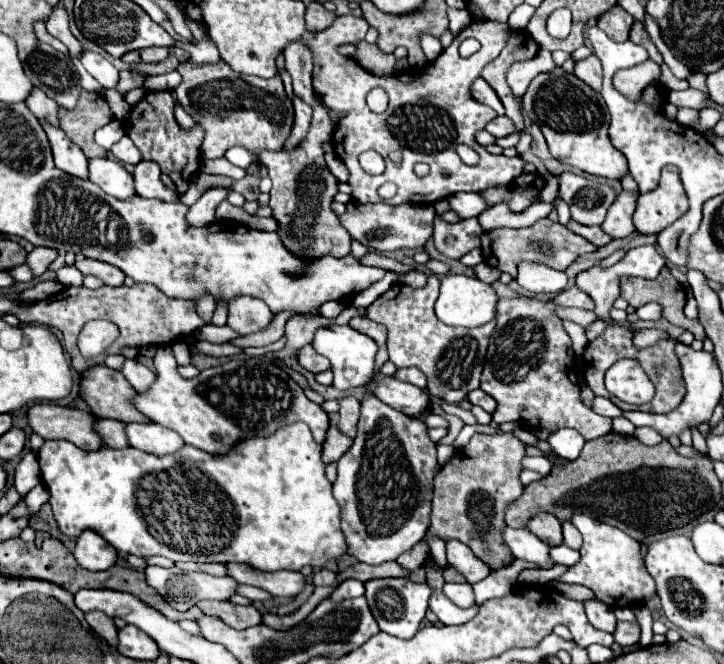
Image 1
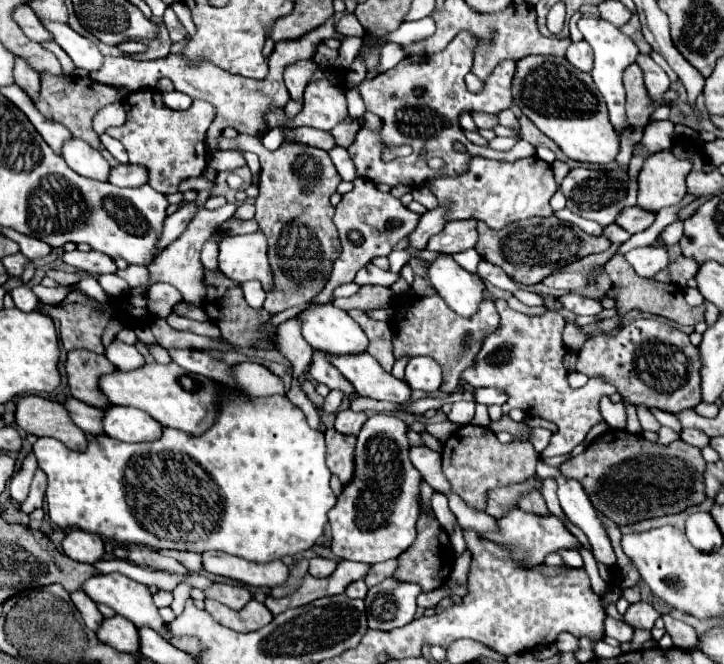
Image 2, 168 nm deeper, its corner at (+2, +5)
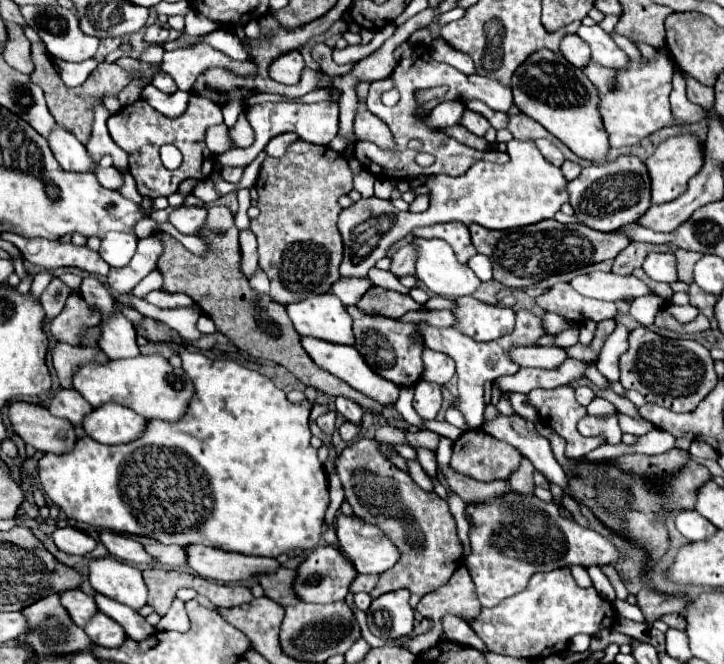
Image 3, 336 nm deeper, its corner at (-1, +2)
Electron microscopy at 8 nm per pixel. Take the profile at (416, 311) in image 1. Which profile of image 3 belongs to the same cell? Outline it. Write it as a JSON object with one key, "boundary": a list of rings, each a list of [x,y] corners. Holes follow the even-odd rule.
{"boundary":[[[461,296],[455,302],[457,302],[457,306],[453,308],[455,324],[451,328],[459,330],[461,334],[467,334],[477,342],[501,338],[507,334],[507,330],[513,328],[515,312],[511,308],[493,306],[473,296]]]}

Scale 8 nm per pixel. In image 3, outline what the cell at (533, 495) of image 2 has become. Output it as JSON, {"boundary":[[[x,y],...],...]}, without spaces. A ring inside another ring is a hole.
{"boundary":[[[523,458],[521,466],[515,470],[515,474],[509,478],[509,484],[511,484],[511,490],[517,492],[517,494],[533,494],[535,490],[535,482],[533,482],[533,464]]]}

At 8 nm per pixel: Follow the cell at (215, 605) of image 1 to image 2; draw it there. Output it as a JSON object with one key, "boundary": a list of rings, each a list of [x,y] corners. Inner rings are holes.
{"boundary":[[[206,601],[206,611],[224,627],[230,627],[238,633],[250,633],[254,629],[260,629],[272,621],[272,613],[266,609],[264,603],[250,601],[242,611],[230,611],[226,605],[218,601]]]}

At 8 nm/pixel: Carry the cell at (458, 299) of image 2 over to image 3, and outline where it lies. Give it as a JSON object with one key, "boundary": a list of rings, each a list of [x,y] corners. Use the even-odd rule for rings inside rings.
{"boundary":[[[419,240],[417,250],[417,278],[437,296],[459,298],[471,296],[481,280],[467,264],[457,262],[453,248],[441,240]]]}

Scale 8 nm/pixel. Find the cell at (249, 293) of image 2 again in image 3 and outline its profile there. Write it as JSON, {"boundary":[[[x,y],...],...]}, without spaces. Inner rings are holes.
{"boundary":[[[257,270],[257,274],[253,278],[249,278],[249,284],[257,294],[269,294],[269,278],[265,278],[265,274],[261,270]]]}

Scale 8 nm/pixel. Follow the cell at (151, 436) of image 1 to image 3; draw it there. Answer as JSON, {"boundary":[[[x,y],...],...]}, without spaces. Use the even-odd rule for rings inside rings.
{"boundary":[[[117,404],[99,406],[83,420],[85,432],[101,444],[129,444],[145,434],[145,424],[137,412]]]}

